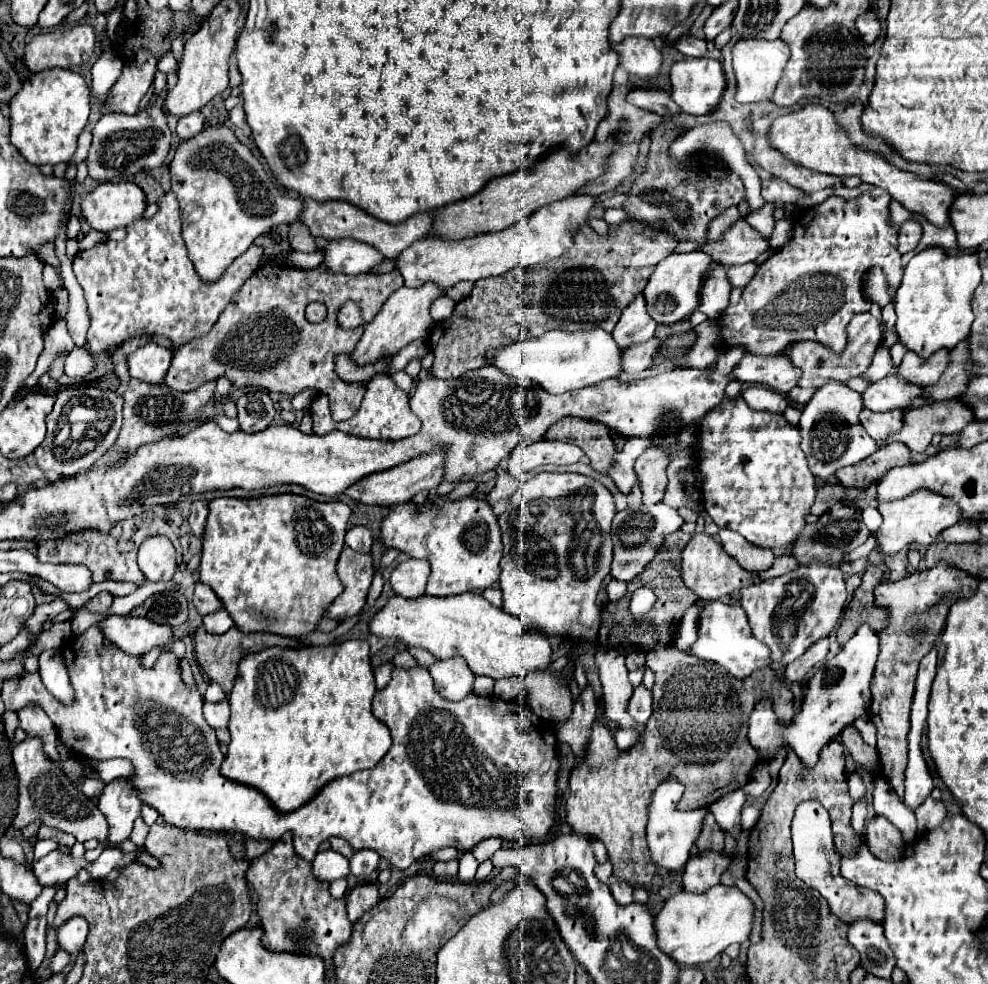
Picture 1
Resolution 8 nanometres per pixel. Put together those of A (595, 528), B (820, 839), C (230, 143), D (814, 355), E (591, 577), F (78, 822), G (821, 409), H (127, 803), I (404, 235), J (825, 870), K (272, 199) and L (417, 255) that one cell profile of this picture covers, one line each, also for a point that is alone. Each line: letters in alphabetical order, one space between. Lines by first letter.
A E
B J
C K
D
F
G
H
I
L

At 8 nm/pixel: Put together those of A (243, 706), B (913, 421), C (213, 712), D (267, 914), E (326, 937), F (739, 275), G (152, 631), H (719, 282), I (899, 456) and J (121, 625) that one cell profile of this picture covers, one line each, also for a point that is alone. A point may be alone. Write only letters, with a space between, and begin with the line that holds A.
A
B
C
D E
F
G J
H
I

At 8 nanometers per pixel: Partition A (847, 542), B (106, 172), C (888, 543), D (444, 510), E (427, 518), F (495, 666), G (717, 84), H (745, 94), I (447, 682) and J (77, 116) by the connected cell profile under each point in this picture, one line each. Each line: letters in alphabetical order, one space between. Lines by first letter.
A
B
C
D E
F
G
H
I
J

